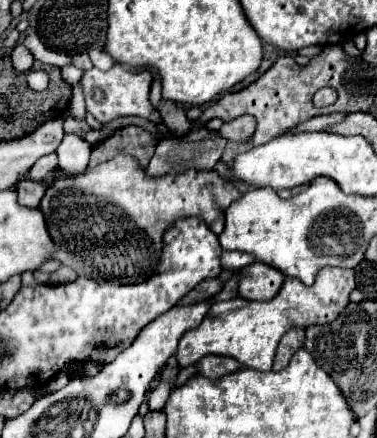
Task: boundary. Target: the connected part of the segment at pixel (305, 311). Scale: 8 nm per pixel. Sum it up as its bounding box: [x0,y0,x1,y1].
[175,268,355,370]

